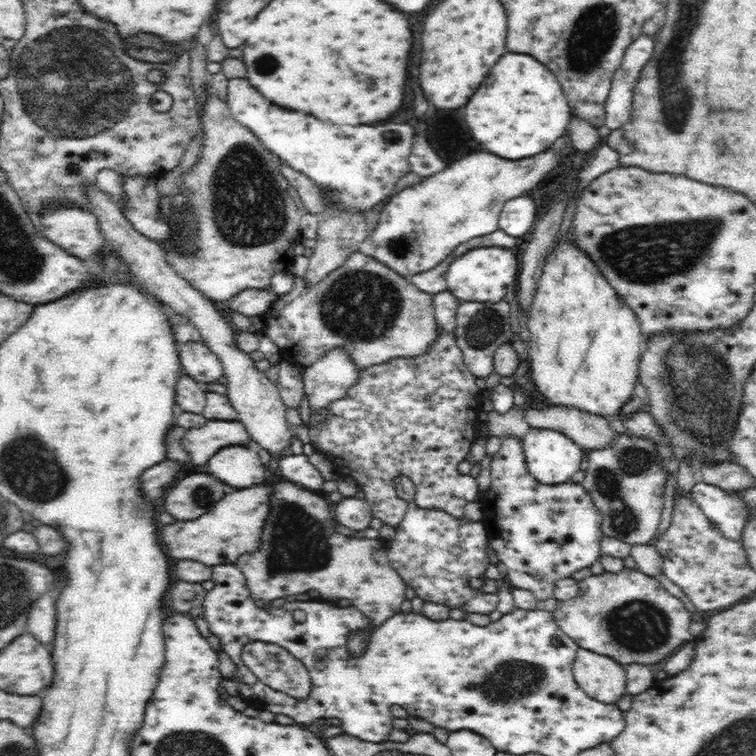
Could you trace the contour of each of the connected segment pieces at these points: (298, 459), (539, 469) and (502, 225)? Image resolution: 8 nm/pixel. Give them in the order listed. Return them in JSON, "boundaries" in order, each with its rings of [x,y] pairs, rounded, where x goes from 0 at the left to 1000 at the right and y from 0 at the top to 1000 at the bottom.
{"boundaries":[[[[386,597],[378,601],[370,608],[370,614],[374,630],[381,636],[392,638],[411,649],[426,648],[429,631],[423,628],[421,620],[410,612],[407,604],[398,597],[393,601],[388,601]]],[[[704,566],[692,579],[694,610],[701,623],[714,639],[734,642],[751,638],[761,624],[767,622],[767,611],[774,608],[775,599],[746,573],[725,566]]],[[[698,259],[672,263],[660,290],[660,303],[683,315],[693,312],[709,294],[709,270]]]]}

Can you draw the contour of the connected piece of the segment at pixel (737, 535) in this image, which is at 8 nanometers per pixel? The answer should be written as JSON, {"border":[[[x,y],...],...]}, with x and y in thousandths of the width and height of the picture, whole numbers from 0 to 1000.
{"border":[[[929,635],[918,640],[913,655],[958,710],[980,714],[991,688],[991,672],[981,657]]]}

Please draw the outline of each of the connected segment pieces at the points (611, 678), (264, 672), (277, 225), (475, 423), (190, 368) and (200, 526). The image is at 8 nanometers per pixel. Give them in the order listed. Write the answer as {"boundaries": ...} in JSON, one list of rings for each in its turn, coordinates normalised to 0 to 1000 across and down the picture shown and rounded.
{"boundaries":[[[[767,856],[757,886],[766,910],[794,930],[813,931],[829,915],[827,884],[807,868]]],[[[347,848],[333,849],[321,854],[320,872],[352,907],[393,926],[410,921],[407,885],[377,857]]],[[[276,126],[274,132],[262,144],[265,151],[266,167],[269,169],[269,187],[270,192],[266,196],[265,212],[255,218],[246,229],[239,233],[237,243],[234,243],[235,253],[242,254],[243,251],[253,251],[253,261],[250,266],[245,267],[245,271],[239,274],[235,279],[235,286],[241,295],[249,300],[243,312],[243,317],[235,315],[235,317],[225,317],[226,329],[218,333],[222,348],[225,353],[233,356],[233,360],[238,361],[243,366],[243,370],[249,370],[249,374],[262,382],[265,386],[270,388],[275,396],[286,402],[292,402],[299,397],[304,397],[308,392],[312,392],[316,386],[325,382],[348,382],[349,380],[357,380],[357,373],[360,373],[360,365],[362,361],[377,357],[384,347],[388,344],[388,329],[392,324],[397,321],[397,290],[401,286],[398,276],[394,276],[389,262],[381,257],[381,241],[378,235],[370,230],[368,220],[365,220],[365,206],[360,201],[354,201],[344,187],[341,181],[329,172],[329,169],[316,165],[316,163],[307,155],[307,149],[298,138],[298,132],[291,132],[291,130],[284,126]]],[[[581,434],[579,444],[577,444],[577,450],[574,455],[571,455],[567,463],[563,464],[561,468],[556,468],[556,471],[548,471],[549,474],[533,474],[532,471],[529,472],[530,472],[529,475],[521,474],[515,479],[507,481],[497,481],[495,484],[489,484],[488,487],[479,489],[479,492],[475,495],[475,501],[472,503],[472,507],[468,507],[466,513],[463,513],[462,521],[458,524],[458,526],[442,529],[442,532],[437,532],[437,534],[431,537],[430,544],[433,545],[434,542],[437,542],[437,548],[438,548],[435,554],[429,560],[417,561],[411,566],[409,566],[410,586],[413,587],[415,595],[431,602],[439,610],[439,619],[443,620],[444,630],[460,631],[460,635],[471,635],[471,640],[474,640],[474,646],[475,646],[474,656],[476,659],[480,659],[483,663],[485,663],[487,669],[492,673],[493,683],[497,685],[503,685],[503,688],[505,688],[508,693],[515,693],[519,694],[521,698],[524,698],[528,694],[528,690],[533,687],[534,679],[538,676],[540,672],[540,661],[532,660],[526,657],[526,655],[524,655],[521,639],[519,636],[522,631],[529,628],[537,630],[537,632],[541,632],[548,639],[548,646],[549,646],[548,667],[550,667],[552,671],[565,672],[565,673],[582,673],[598,681],[598,684],[603,684],[607,687],[608,684],[614,683],[614,669],[616,669],[619,664],[627,663],[632,651],[630,634],[623,628],[610,627],[606,623],[606,614],[608,614],[608,611],[611,611],[612,608],[616,608],[616,602],[622,595],[622,590],[627,587],[628,582],[631,579],[638,579],[638,578],[630,578],[630,571],[632,571],[638,563],[638,558],[635,557],[635,554],[632,554],[632,548],[635,548],[635,545],[638,544],[638,522],[636,522],[638,516],[632,515],[632,512],[630,511],[630,499],[615,484],[611,464],[608,463],[608,459],[604,456],[602,443],[598,439],[590,439],[589,437],[583,437],[583,434]]],[[[270,451],[241,454],[235,462],[241,491],[269,512],[296,497],[295,483]]],[[[349,638],[331,646],[315,647],[310,653],[296,656],[272,680],[257,688],[231,689],[212,701],[212,714],[217,717],[222,735],[230,741],[254,741],[282,749],[311,746],[315,737],[344,725],[349,688],[357,677],[360,642]]]]}

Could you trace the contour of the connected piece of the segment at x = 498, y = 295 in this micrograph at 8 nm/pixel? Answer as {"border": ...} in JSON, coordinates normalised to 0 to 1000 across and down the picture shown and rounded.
{"border":[[[659,325],[626,328],[601,341],[589,360],[591,384],[616,399],[661,399],[677,384],[685,365],[683,337],[673,328]]]}

